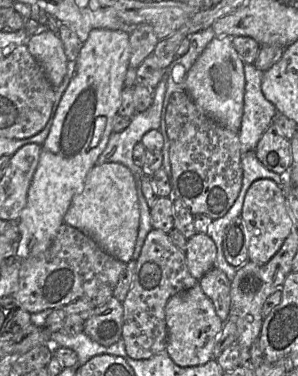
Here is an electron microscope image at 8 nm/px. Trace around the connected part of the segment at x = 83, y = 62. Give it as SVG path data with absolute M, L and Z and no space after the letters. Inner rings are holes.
M93 29L79 50L75 74L61 98L50 132L41 145L27 202L17 221L19 239L16 255L20 260L37 256L49 247L64 223L63 218L72 198L83 190L88 172L96 165L108 143L129 68L129 34L120 30ZM100 116L106 118L106 125L98 145L91 148L95 121ZM31 239L36 239L36 244L29 251Z

